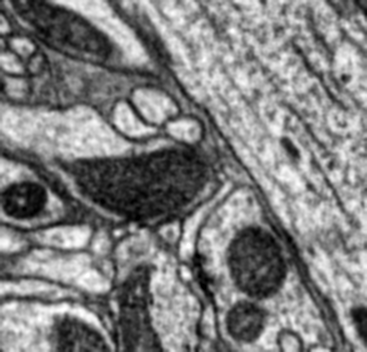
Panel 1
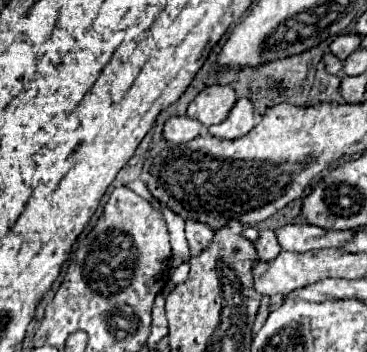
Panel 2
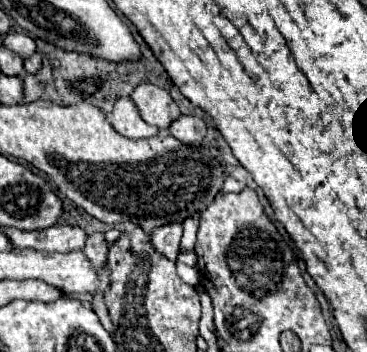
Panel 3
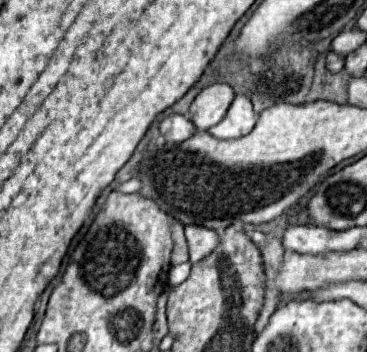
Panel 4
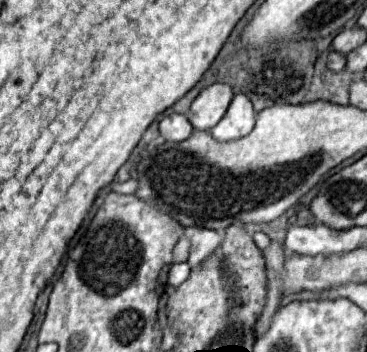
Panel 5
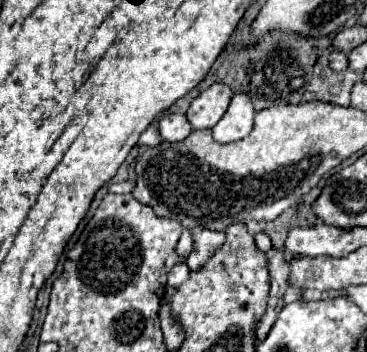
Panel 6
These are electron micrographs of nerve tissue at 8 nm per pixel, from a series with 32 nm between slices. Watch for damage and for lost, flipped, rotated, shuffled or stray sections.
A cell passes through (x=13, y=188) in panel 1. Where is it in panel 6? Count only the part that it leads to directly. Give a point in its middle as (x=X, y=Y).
(x=360, y=196)

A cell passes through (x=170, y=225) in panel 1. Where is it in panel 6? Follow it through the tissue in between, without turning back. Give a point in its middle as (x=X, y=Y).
(x=206, y=243)

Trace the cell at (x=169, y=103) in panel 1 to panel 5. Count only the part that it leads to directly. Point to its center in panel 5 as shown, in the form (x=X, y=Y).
(x=207, y=110)

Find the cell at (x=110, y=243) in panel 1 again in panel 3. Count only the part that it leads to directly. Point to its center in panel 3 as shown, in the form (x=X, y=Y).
(x=96, y=249)

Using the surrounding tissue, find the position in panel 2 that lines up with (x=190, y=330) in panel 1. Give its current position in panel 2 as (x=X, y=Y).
(x=176, y=330)

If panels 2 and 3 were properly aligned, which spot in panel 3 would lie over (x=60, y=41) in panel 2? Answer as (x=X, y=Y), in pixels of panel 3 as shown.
(x=306, y=41)

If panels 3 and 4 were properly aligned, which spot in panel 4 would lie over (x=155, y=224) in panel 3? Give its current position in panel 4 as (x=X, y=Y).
(x=211, y=224)

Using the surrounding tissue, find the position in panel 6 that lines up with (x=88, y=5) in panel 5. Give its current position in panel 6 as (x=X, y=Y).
(x=88, y=5)

